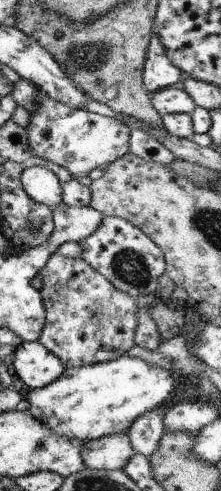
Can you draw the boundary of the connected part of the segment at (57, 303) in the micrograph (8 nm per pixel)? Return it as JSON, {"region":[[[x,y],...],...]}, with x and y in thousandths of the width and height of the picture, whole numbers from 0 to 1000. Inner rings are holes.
{"region":[[[240,515],[163,558],[186,564],[172,593],[204,633],[172,695],[267,729],[294,752],[529,733],[606,703],[624,644],[606,609],[520,591],[398,538]]]}

